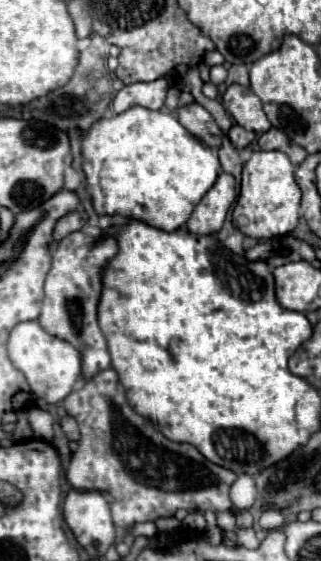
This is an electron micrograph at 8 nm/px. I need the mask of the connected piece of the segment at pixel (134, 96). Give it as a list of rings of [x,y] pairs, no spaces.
[[[166,77],[120,89],[112,103],[112,111],[120,115],[96,121],[82,141],[84,161],[64,166],[64,175],[70,167],[84,171],[88,193],[98,215],[122,215],[170,233],[188,221],[202,195],[214,185],[220,169],[218,155],[190,135],[174,115],[150,111],[164,107],[170,85],[172,77]]]

